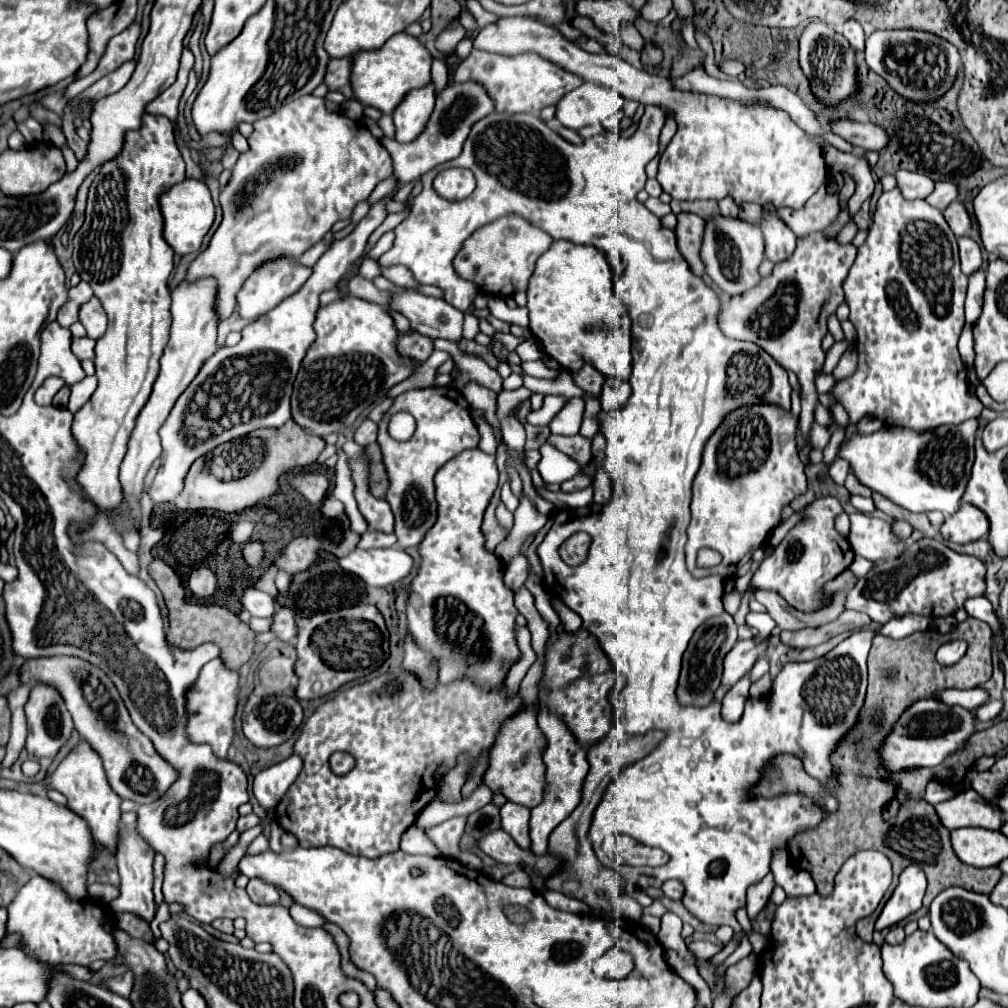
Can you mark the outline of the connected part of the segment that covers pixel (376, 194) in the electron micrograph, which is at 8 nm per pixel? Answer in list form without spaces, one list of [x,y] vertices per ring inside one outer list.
[[[391,175],[389,179],[383,179],[383,181],[373,189],[373,193],[369,195],[367,203],[369,203],[369,205],[375,205],[377,201],[381,201],[381,199],[385,199],[385,197],[393,195],[397,189],[399,189],[399,181],[397,181],[397,177],[395,177],[395,175]]]

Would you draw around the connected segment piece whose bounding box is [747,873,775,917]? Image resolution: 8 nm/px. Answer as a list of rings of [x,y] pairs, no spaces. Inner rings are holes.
[[[769,873],[759,883],[753,883],[747,889],[747,911],[749,911],[749,917],[755,917],[765,907],[773,887],[775,887],[775,881],[773,881],[773,875]]]

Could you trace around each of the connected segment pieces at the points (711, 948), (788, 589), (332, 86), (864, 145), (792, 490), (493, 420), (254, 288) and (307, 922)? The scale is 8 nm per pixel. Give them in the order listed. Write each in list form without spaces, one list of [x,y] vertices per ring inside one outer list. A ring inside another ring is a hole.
[[[693,941],[691,945],[688,945],[688,949],[695,955],[699,955],[699,959],[709,959],[709,957],[717,955],[723,947],[709,941]]]
[[[819,497],[809,503],[803,509],[803,519],[775,547],[773,555],[761,563],[753,577],[755,589],[781,591],[783,599],[795,609],[815,611],[823,599],[819,589],[843,573],[853,561],[853,549],[849,541],[835,531],[835,517],[839,513],[843,513],[843,507],[835,497]]]
[[[329,59],[329,67],[325,71],[323,83],[329,87],[329,91],[339,91],[345,95],[345,99],[355,99],[349,83],[349,73],[351,73],[349,59]]]
[[[833,119],[831,131],[863,151],[881,151],[887,145],[887,133],[873,123],[859,123],[851,119]]]
[[[775,405],[741,407],[729,413],[723,425],[707,441],[701,469],[697,471],[697,477],[693,481],[691,525],[687,529],[687,545],[685,545],[687,569],[691,571],[693,577],[707,577],[707,575],[721,575],[723,579],[733,577],[741,567],[739,563],[745,557],[749,557],[759,547],[759,543],[765,541],[771,529],[779,523],[783,505],[791,503],[799,493],[807,489],[807,479],[803,473],[805,465],[801,463],[795,445],[795,425],[797,419],[791,415],[791,411],[785,411],[781,407]],[[703,547],[721,553],[723,561],[713,569],[697,569],[695,565],[697,551]]]
[[[469,383],[465,387],[465,399],[471,407],[477,407],[481,411],[485,411],[485,419],[491,423],[491,425],[499,425],[497,417],[495,417],[495,391],[487,389],[487,387],[481,387],[481,385],[475,385],[475,383]]]
[[[287,257],[269,261],[265,265],[257,267],[253,271],[253,275],[245,281],[243,289],[237,295],[239,315],[245,317],[245,319],[257,319],[261,315],[265,315],[267,311],[271,311],[273,307],[277,307],[285,297],[289,297],[295,291],[299,291],[303,287],[303,283],[309,279],[309,275],[311,275],[311,269],[309,267],[301,267],[293,259],[287,259]]]
[[[293,903],[293,905],[289,907],[289,913],[291,913],[291,917],[293,917],[297,923],[301,923],[301,925],[305,925],[305,927],[319,927],[319,925],[325,923],[325,919],[323,919],[319,913],[315,913],[315,911],[299,905],[299,903]]]

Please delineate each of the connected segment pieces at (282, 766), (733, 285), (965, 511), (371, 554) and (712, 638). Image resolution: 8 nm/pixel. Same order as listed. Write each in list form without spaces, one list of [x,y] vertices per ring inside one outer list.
[[[297,755],[259,771],[253,777],[253,795],[258,803],[265,809],[275,808],[285,795],[287,787],[295,781],[301,771],[303,761]]]
[[[723,215],[707,221],[701,257],[707,265],[707,275],[717,283],[721,291],[729,295],[741,295],[753,289],[761,281],[759,265],[763,261],[763,253],[765,253],[763,233],[757,225],[749,225],[747,221]]]
[[[963,503],[957,513],[945,519],[939,531],[945,539],[963,545],[963,543],[971,543],[985,537],[989,531],[989,521],[983,515],[983,511],[979,511],[977,507],[969,503]]]
[[[373,547],[373,549],[353,549],[345,557],[337,559],[339,567],[353,573],[371,587],[385,587],[401,581],[409,575],[413,559],[399,547]]]
[[[723,611],[713,619],[707,619],[705,623],[701,623],[701,627],[697,627],[683,655],[683,671],[681,671],[679,689],[677,689],[677,697],[681,705],[705,707],[709,701],[713,701],[713,695],[721,685],[723,657],[731,651],[735,641],[737,641],[737,625],[727,611]]]

